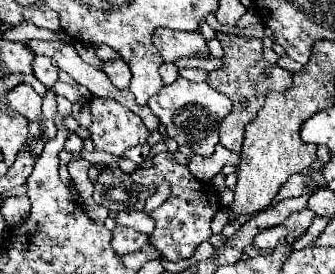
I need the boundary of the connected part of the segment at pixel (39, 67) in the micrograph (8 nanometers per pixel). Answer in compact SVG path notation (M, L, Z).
M35 56L33 72L35 72L35 78L39 82L43 82L47 88L53 88L57 78L59 78L57 62L53 58L47 58L47 56Z

